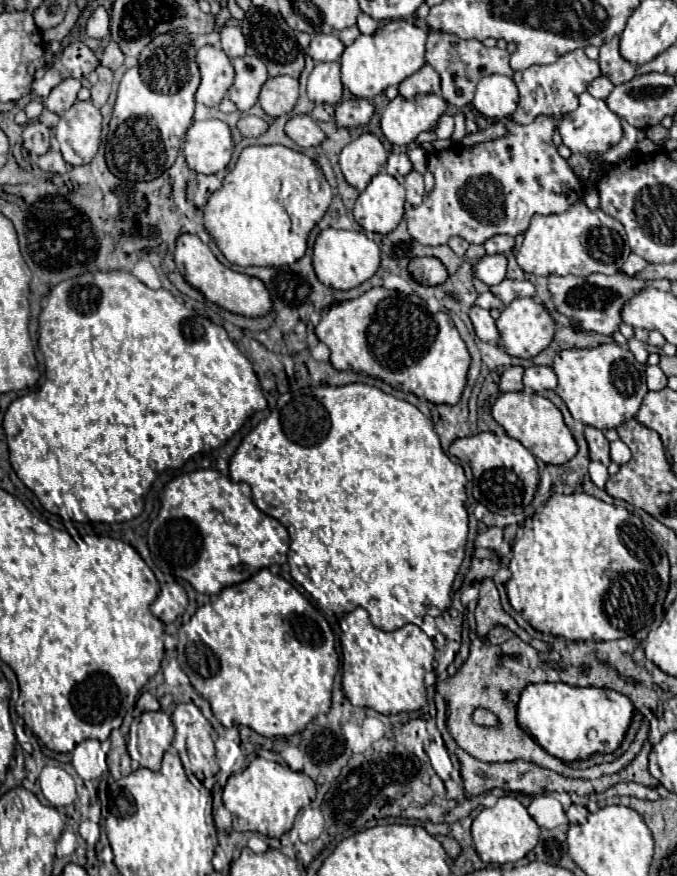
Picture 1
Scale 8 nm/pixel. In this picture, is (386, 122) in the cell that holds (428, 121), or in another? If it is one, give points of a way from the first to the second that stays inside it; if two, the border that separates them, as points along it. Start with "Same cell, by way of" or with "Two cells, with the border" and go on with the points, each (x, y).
Same cell, by way of (407, 130)

